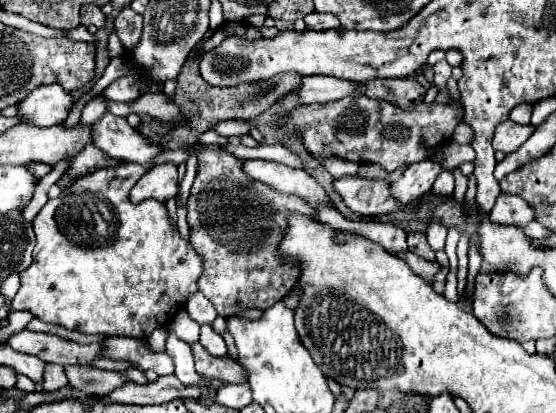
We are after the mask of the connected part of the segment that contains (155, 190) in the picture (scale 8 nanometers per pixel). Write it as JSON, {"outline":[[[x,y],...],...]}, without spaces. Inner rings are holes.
{"outline":[[[158,164],[150,172],[146,172],[130,192],[130,200],[134,204],[154,198],[162,204],[178,194],[178,168],[176,164]]]}

